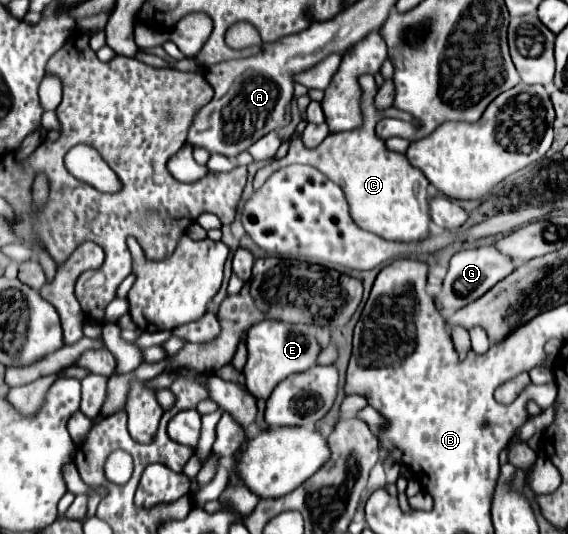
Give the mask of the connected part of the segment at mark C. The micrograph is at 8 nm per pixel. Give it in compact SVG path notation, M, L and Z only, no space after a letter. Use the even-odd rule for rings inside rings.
M365 74L359 78L359 86L363 92L363 124L349 132L337 132L329 134L317 148L307 150L301 142L301 138L295 138L291 142L291 148L285 158L273 160L261 170L257 170L253 188L261 188L263 182L279 168L289 164L307 164L317 170L321 170L329 180L333 180L337 186L343 188L351 216L363 230L369 230L373 234L379 234L389 240L397 242L417 242L429 234L429 200L427 200L427 178L425 174L411 166L407 156L389 152L385 148L385 142L375 136L375 124L381 118L406 118L413 121L411 124L419 126L419 122L406 112L399 112L397 108L389 110L373 110L373 94L377 94L375 78L371 74Z

